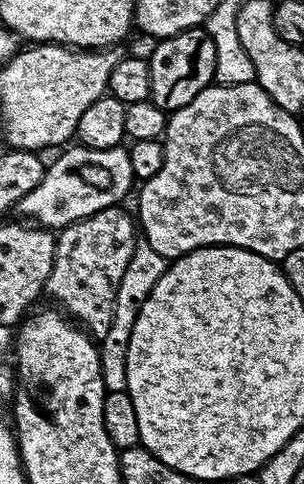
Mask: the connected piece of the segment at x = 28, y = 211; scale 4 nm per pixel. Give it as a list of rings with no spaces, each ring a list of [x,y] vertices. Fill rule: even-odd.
[[[79,144],[67,147],[52,164],[47,165],[43,178],[16,205],[21,217],[33,220],[45,229],[61,230],[102,208],[119,205],[136,177],[130,165],[128,150],[121,145],[113,149],[90,149]]]

